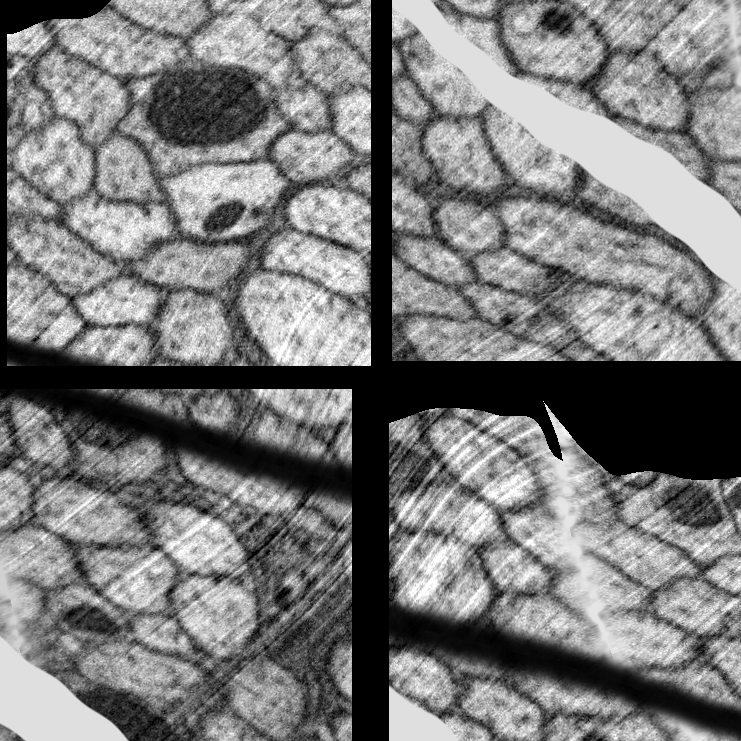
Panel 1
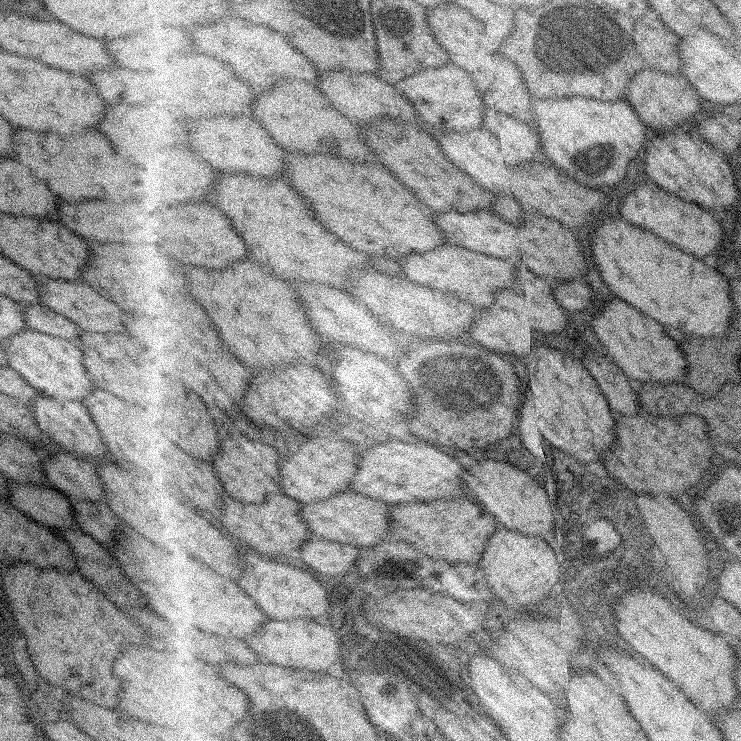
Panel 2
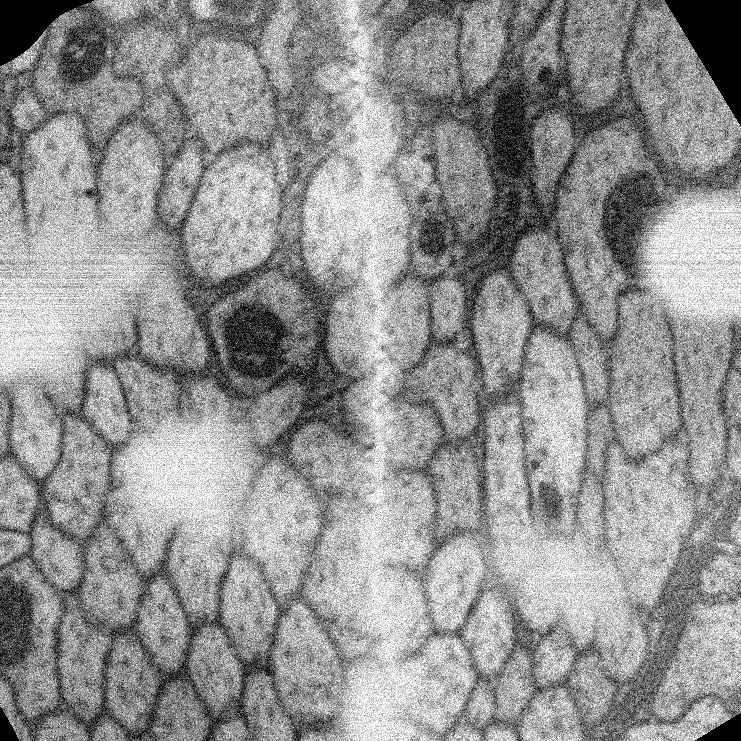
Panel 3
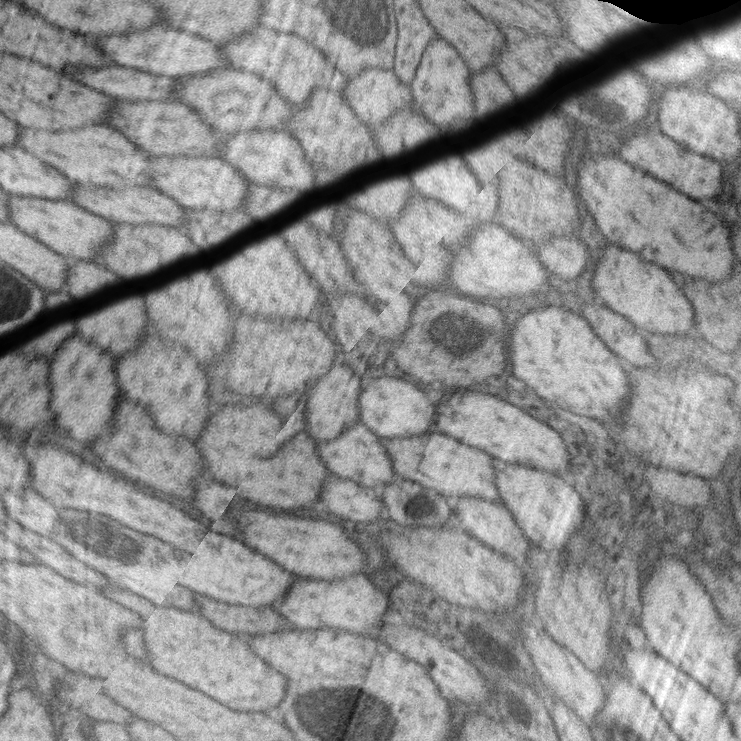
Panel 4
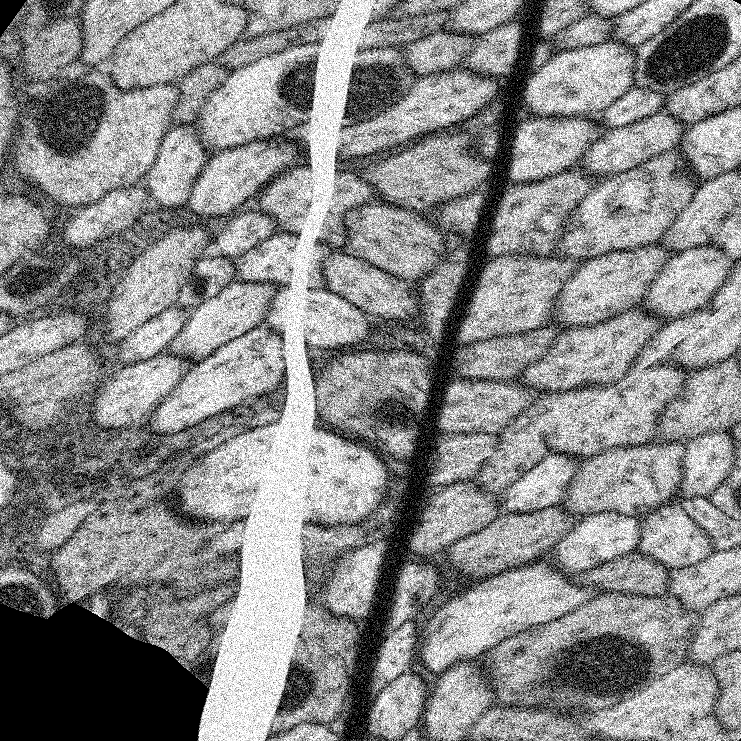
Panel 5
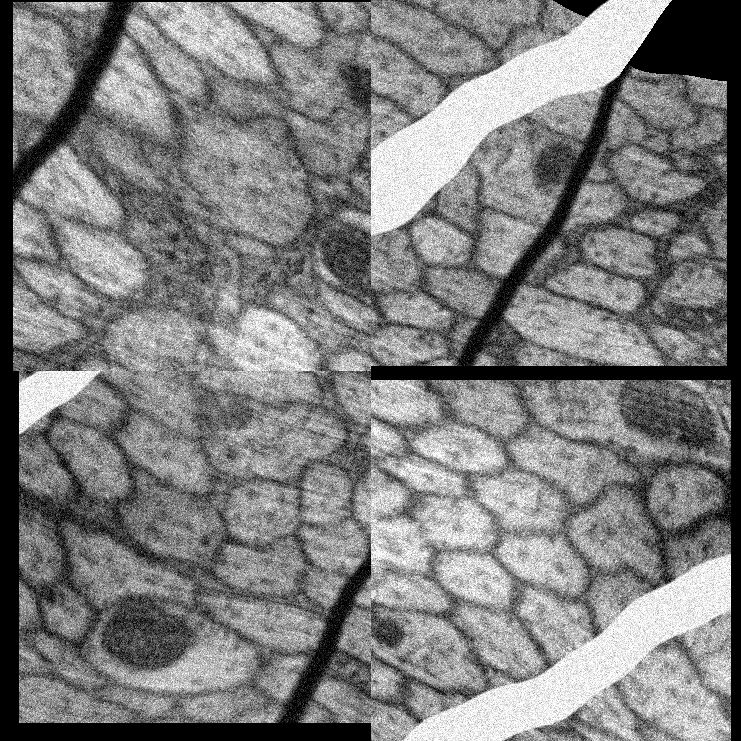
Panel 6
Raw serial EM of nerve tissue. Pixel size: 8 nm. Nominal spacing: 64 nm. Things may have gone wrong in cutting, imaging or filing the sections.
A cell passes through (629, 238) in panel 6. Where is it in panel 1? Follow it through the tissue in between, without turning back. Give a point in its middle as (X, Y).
(347, 218)

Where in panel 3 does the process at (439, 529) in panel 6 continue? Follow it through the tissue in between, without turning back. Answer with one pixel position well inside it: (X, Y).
(180, 727)

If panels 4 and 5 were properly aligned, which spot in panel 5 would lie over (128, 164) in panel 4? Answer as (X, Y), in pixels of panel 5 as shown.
(729, 247)

